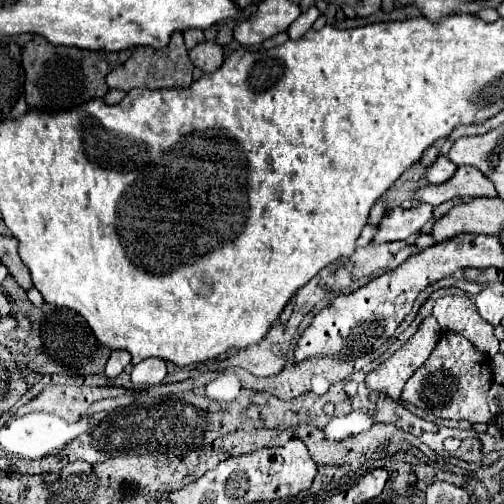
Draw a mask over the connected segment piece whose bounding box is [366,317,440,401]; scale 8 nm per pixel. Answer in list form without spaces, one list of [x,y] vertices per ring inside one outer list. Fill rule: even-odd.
[[[426,317],[420,329],[384,363],[366,375],[366,387],[382,391],[390,399],[400,401],[400,393],[414,371],[428,359],[440,339],[440,325],[434,317]]]

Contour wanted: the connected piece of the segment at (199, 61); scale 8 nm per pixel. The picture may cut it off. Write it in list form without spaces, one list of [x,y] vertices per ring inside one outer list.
[[[210,41],[196,45],[194,49],[188,51],[188,55],[190,55],[192,65],[198,67],[198,69],[202,69],[204,73],[216,71],[222,65],[222,61],[224,61],[222,47],[216,45],[216,43],[210,43]]]

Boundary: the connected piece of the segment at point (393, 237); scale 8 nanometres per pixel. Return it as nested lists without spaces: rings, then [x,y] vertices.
[[[416,205],[412,209],[394,207],[380,225],[380,231],[376,233],[372,243],[386,243],[386,241],[398,241],[408,239],[412,233],[418,233],[430,219],[434,217],[432,205]]]

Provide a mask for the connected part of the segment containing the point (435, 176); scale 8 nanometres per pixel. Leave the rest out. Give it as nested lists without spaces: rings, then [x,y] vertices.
[[[438,155],[436,161],[430,167],[426,167],[428,183],[444,183],[454,173],[456,173],[456,165],[452,161],[448,161],[448,157],[444,157],[444,155]]]

